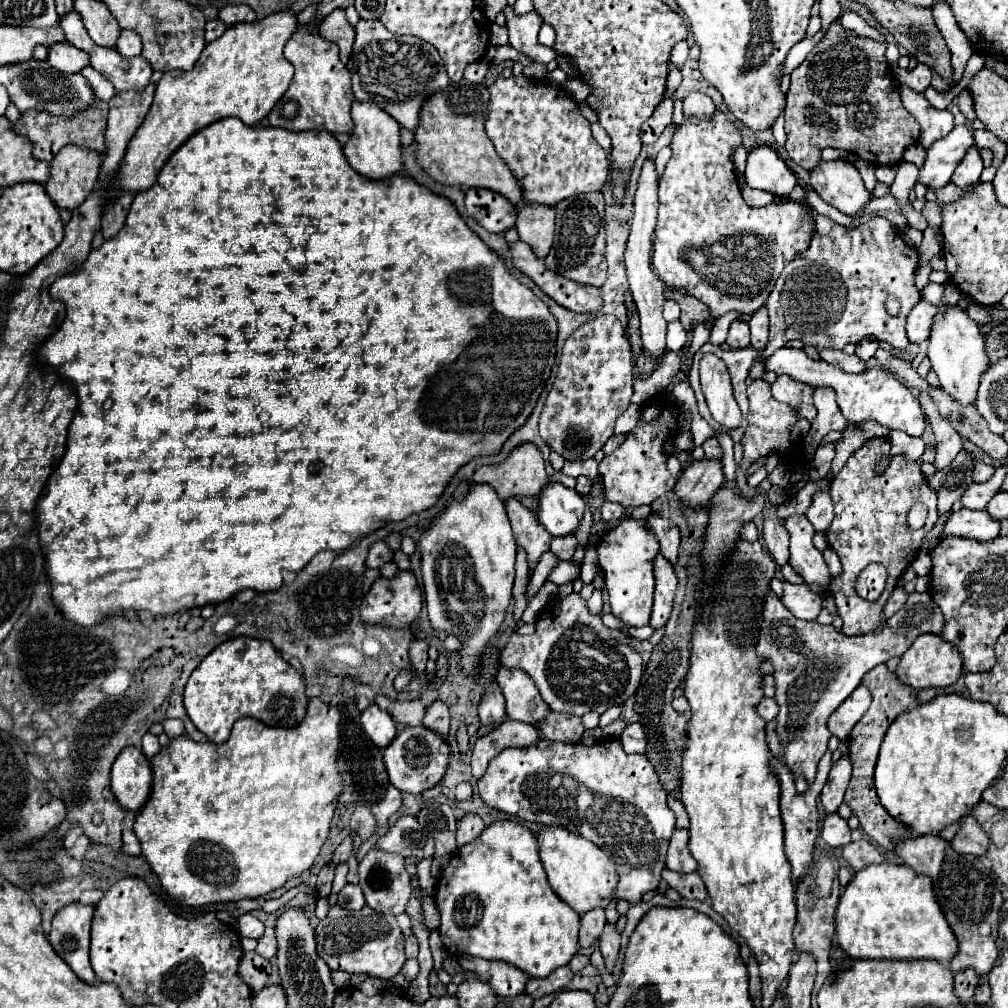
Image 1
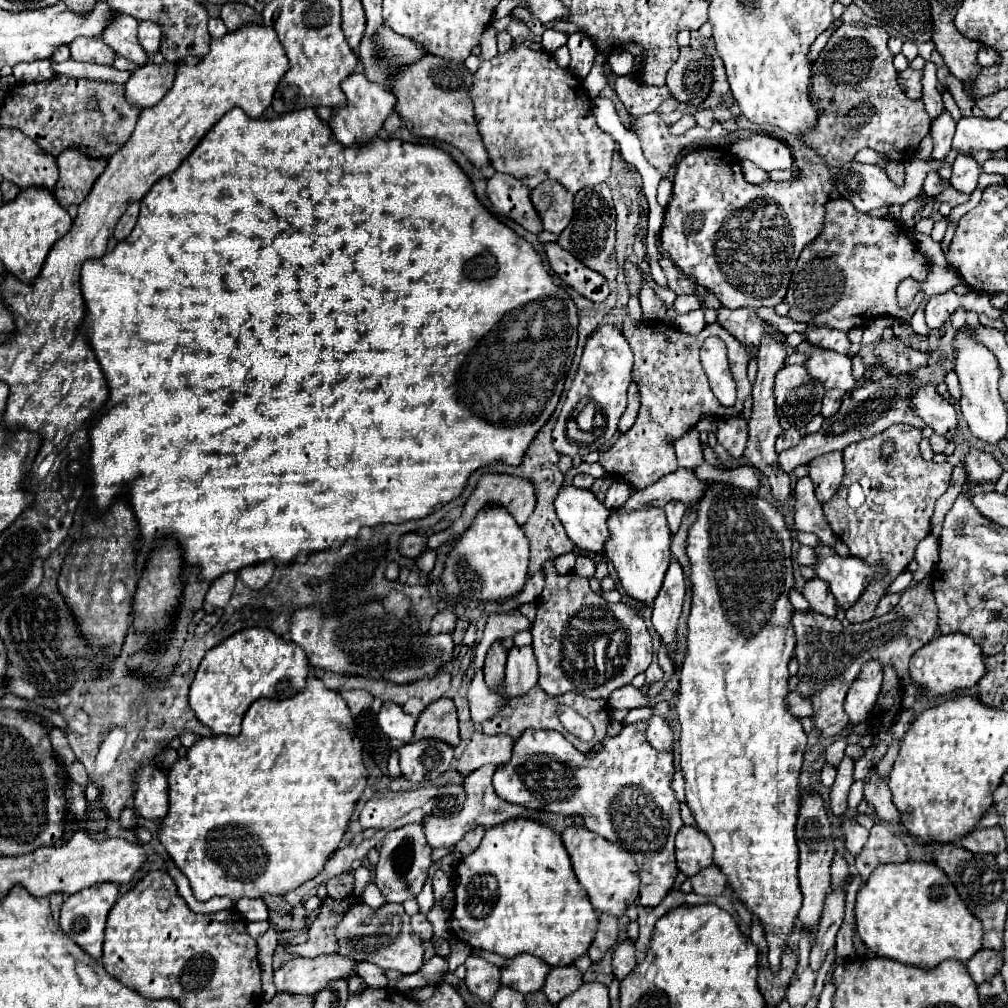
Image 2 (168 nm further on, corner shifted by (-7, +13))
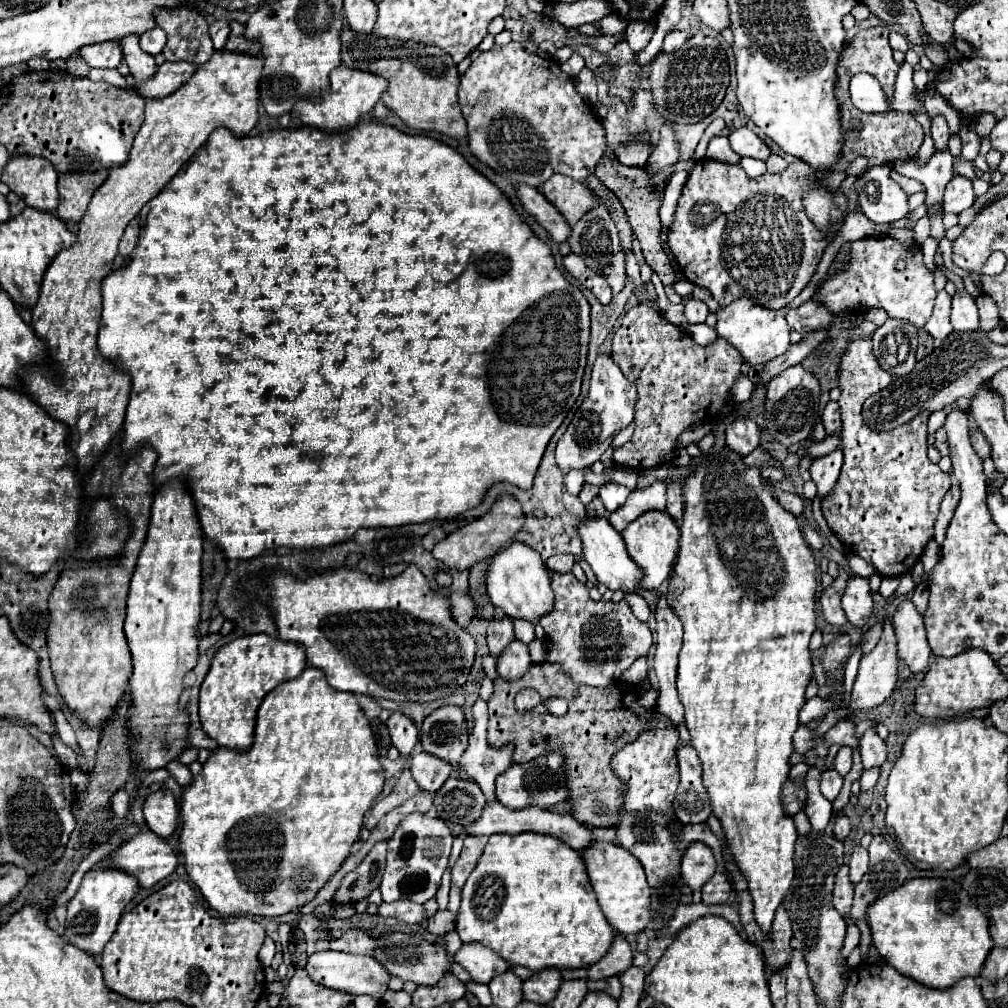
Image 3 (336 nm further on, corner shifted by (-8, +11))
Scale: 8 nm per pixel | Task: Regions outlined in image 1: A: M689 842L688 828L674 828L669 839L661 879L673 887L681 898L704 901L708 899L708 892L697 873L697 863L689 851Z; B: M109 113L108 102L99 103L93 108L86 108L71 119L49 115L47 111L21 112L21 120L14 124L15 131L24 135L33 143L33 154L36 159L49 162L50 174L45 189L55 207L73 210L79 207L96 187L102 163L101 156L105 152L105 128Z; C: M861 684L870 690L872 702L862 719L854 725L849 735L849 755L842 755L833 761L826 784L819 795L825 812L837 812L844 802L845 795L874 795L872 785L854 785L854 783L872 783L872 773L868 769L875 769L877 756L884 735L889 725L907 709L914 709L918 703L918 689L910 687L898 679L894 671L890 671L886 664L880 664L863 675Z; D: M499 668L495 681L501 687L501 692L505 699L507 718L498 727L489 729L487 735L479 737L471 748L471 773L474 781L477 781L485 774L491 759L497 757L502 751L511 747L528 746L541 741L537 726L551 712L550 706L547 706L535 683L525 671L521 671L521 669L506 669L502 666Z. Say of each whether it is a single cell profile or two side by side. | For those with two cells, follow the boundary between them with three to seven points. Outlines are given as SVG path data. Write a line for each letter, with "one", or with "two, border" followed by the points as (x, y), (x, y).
A: two, border (664, 866), (680, 872), (696, 872)
B: two, border (101, 154), (90, 148), (70, 143), (66, 144), (48, 161)
C: two, border (848, 755), (852, 771), (845, 794)
D: two, border (507, 718), (528, 722), (536, 726)

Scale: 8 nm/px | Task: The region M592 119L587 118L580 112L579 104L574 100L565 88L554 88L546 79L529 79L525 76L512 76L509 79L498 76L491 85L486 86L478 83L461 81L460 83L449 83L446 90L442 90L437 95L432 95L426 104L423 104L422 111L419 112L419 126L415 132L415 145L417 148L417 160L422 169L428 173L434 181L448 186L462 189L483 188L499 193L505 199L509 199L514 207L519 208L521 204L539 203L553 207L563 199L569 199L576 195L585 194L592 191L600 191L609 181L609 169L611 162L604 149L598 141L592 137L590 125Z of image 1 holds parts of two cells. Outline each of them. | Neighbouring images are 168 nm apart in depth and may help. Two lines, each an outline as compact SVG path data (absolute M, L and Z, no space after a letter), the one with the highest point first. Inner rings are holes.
M498 76L488 91L486 134L520 183L527 203L553 207L563 199L600 191L609 181L611 162L592 137L592 119L580 112L565 88L554 88L546 79Z
M465 80L460 83L450 82L446 90L432 95L426 100L426 104L423 104L422 111L419 112L419 126L414 131L417 160L428 176L442 185L465 190L469 188L489 189L489 191L494 191L505 199L509 199L514 207L519 208L521 204L527 204L522 187L511 169L507 167L502 158L499 158L498 152L495 151L494 145L486 134L485 114L489 100L488 86L469 83Z

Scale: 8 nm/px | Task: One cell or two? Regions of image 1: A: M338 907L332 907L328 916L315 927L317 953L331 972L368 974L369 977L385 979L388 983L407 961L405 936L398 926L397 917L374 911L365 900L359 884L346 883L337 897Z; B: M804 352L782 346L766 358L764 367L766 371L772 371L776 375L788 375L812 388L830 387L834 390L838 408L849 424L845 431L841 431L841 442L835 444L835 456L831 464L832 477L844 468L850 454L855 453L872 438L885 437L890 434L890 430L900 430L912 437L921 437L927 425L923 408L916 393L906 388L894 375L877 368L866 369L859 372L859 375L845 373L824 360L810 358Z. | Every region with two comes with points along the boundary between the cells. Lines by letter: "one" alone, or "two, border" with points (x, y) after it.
A: two, border (366, 905), (356, 909), (338, 906)
B: two, border (849, 423), (872, 420), (889, 430)

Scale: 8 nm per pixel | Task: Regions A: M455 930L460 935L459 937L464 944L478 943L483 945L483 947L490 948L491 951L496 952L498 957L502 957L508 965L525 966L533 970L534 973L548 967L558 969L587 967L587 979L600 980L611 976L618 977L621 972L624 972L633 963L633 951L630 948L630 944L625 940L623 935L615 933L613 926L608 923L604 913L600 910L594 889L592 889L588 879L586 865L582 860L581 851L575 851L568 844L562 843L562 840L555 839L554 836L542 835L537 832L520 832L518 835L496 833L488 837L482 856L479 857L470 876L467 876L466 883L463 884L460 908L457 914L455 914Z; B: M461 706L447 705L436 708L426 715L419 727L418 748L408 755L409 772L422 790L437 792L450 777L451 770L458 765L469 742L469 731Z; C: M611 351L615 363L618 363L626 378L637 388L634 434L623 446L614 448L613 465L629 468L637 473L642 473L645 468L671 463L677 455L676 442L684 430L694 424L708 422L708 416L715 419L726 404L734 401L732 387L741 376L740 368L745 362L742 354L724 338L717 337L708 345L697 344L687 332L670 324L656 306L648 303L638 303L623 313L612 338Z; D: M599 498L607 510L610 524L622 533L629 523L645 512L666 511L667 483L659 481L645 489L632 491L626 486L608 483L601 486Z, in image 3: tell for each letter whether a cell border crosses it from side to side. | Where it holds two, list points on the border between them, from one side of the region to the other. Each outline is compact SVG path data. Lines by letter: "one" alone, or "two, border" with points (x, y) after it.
A: two, border (616, 934), (605, 953), (587, 967)
B: two, border (419, 749), (433, 753), (453, 766)
C: one
D: two, border (631, 491), (625, 501), (608, 514)

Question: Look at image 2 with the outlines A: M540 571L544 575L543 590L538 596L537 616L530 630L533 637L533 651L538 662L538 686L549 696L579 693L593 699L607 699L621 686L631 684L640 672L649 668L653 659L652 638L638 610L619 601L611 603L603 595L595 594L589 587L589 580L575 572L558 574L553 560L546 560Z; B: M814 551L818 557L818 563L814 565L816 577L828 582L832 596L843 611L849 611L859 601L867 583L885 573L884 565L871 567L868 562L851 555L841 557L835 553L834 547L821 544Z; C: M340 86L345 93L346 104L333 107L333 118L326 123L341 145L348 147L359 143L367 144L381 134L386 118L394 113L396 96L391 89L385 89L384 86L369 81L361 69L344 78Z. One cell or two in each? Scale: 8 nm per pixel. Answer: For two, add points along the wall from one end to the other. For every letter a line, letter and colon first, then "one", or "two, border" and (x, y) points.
A: one
B: one
C: one

